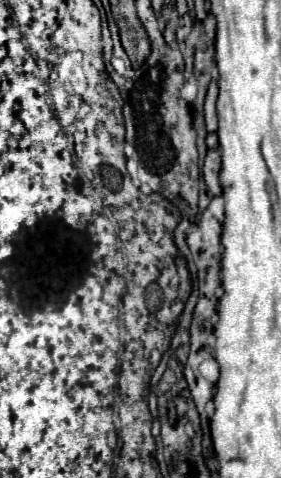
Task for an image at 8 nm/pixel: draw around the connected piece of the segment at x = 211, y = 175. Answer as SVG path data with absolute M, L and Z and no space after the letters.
M208 149L204 165L202 165L202 175L204 175L204 183L206 183L206 187L212 195L222 193L218 173L220 173L220 151L218 149Z

